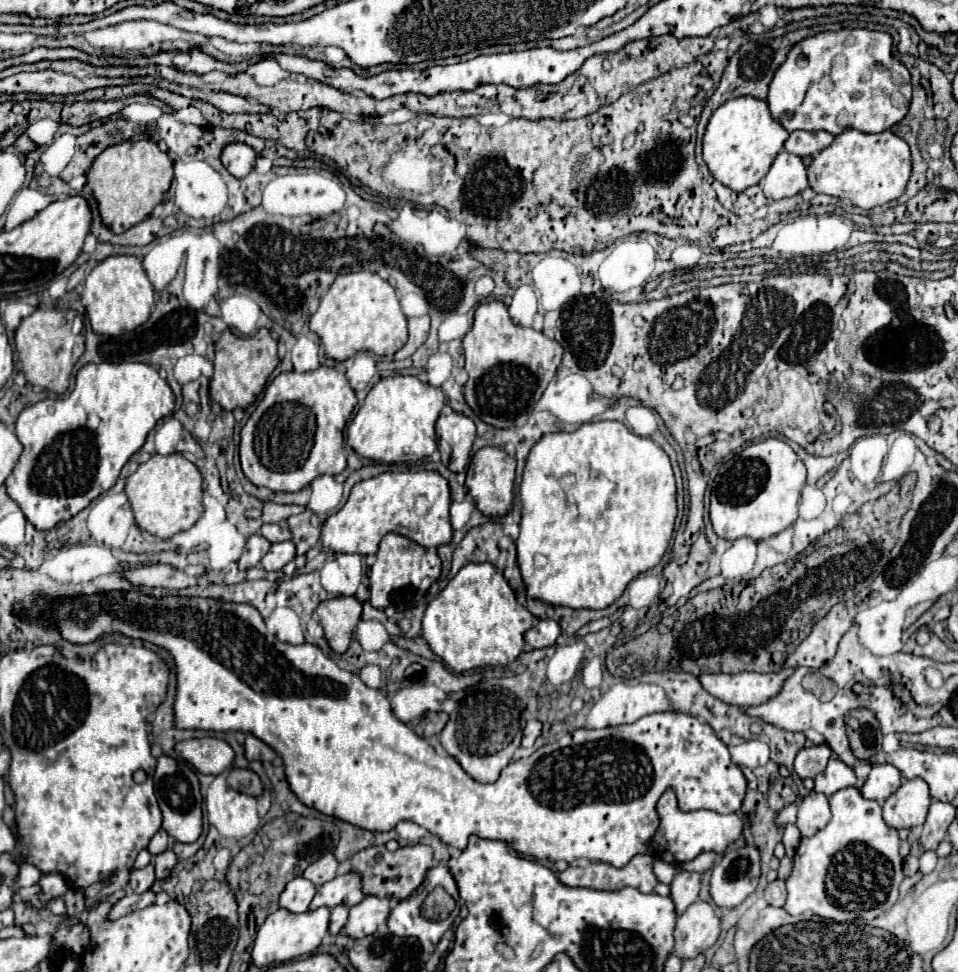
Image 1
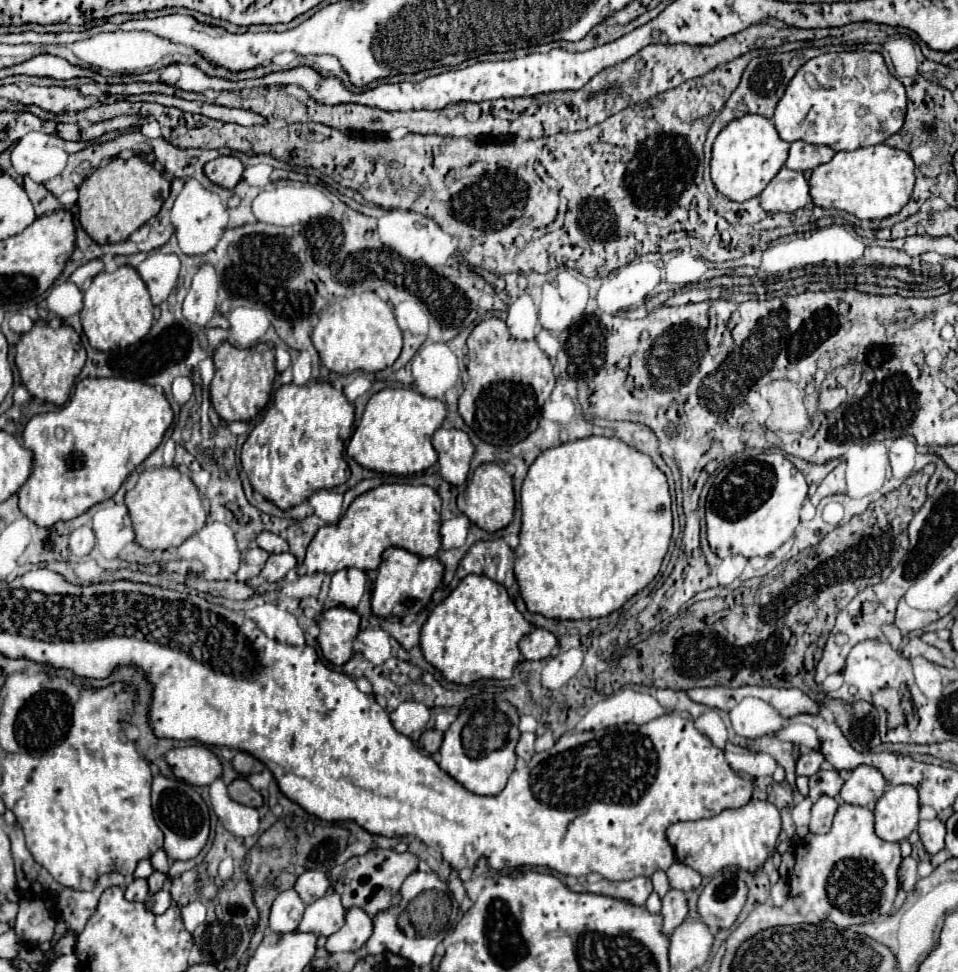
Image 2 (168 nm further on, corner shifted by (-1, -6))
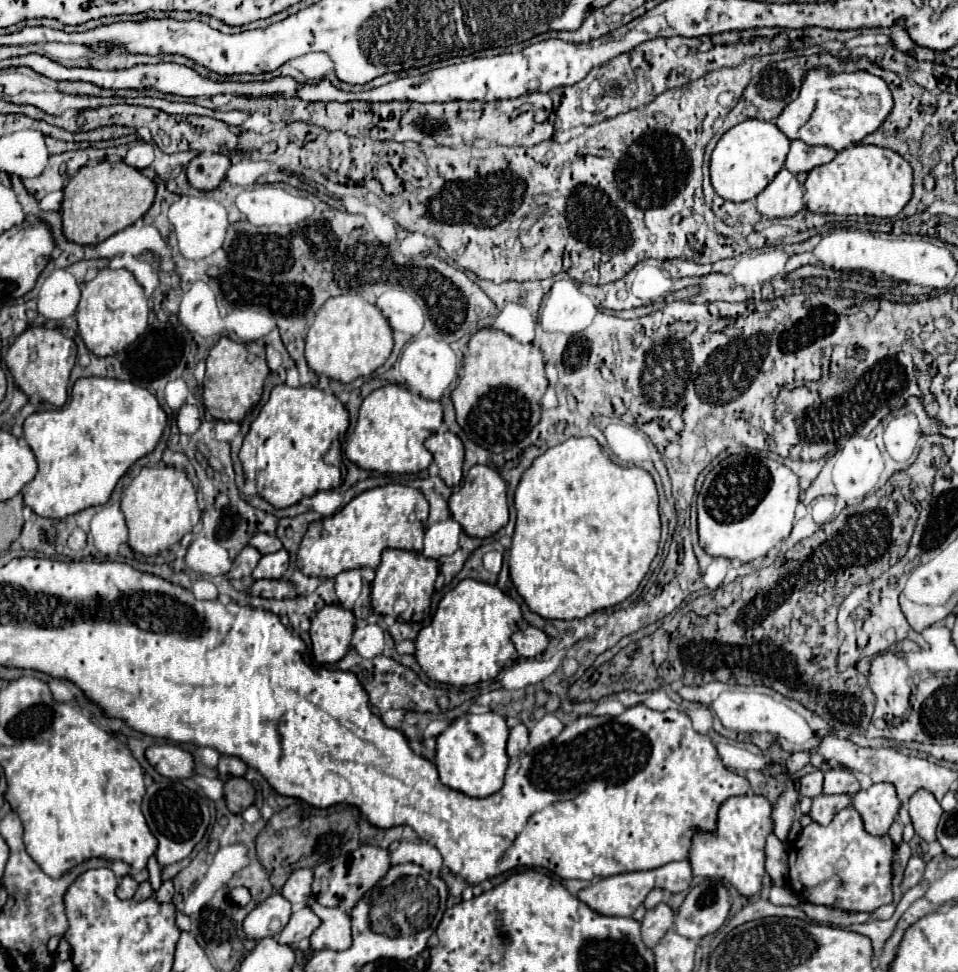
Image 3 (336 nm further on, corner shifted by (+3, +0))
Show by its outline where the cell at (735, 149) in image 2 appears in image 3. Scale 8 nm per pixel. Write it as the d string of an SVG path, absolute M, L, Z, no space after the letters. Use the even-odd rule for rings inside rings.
M746 119L728 129L716 143L710 157L710 177L714 191L728 201L750 201L754 199L782 169L788 155L788 137L770 121Z

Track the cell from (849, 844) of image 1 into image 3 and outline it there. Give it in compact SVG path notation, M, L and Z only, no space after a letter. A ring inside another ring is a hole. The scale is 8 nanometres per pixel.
M850 805L846 809L840 809L826 827L812 821L808 827L802 829L798 839L788 849L788 885L790 891L794 891L798 899L806 903L834 907L840 911L876 911L878 907L892 903L892 855L894 843L890 835L870 835L864 829L860 813Z

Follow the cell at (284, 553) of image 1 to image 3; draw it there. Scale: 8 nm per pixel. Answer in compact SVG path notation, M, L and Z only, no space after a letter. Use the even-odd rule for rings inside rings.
M280 549L276 553L262 555L252 573L252 579L282 579L286 569L288 569L288 553L286 549Z

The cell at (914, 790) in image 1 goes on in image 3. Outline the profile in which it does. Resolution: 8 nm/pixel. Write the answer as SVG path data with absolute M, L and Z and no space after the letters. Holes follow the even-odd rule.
M874 783L872 787L856 793L854 809L862 815L864 827L870 835L886 835L898 817L900 799L894 785Z

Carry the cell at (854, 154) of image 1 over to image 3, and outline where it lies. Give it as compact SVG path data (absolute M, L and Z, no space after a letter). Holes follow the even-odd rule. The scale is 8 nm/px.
M852 145L830 163L818 165L804 183L804 203L814 213L894 217L912 197L912 167L892 149L876 145Z

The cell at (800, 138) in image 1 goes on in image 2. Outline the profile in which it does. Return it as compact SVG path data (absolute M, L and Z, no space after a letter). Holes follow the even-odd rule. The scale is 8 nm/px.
M794 141L790 145L790 155L786 167L792 171L806 171L816 169L818 165L828 163L834 157L834 151L824 145L810 145L804 141Z

